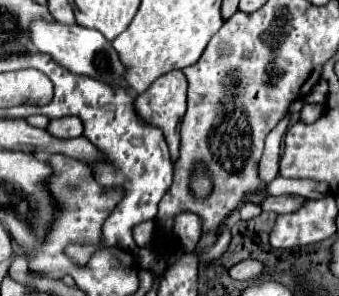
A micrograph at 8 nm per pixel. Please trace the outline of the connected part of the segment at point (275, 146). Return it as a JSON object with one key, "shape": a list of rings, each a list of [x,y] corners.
{"shape":[[[289,117],[281,121],[265,139],[265,151],[259,161],[259,177],[265,183],[271,183],[279,175],[279,157],[281,157],[281,139],[289,127]]]}

